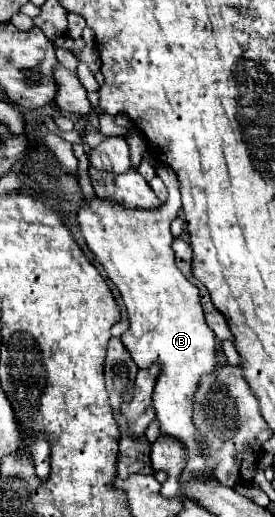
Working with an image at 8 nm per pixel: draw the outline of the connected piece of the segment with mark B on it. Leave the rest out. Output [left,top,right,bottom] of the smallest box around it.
[76,166,218,480]

